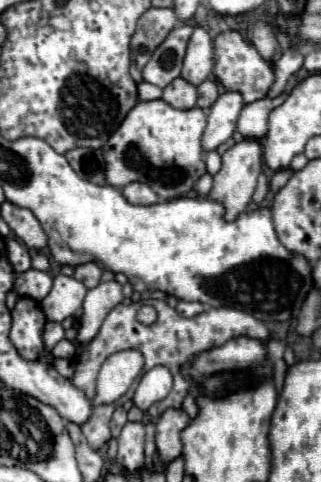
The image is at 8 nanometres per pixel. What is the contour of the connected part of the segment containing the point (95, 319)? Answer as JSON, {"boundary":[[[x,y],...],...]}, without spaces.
{"boundary":[[[116,280],[100,282],[96,288],[92,288],[86,294],[80,314],[80,328],[78,328],[78,352],[86,342],[90,342],[96,336],[106,314],[122,300],[124,300],[122,286]]]}

